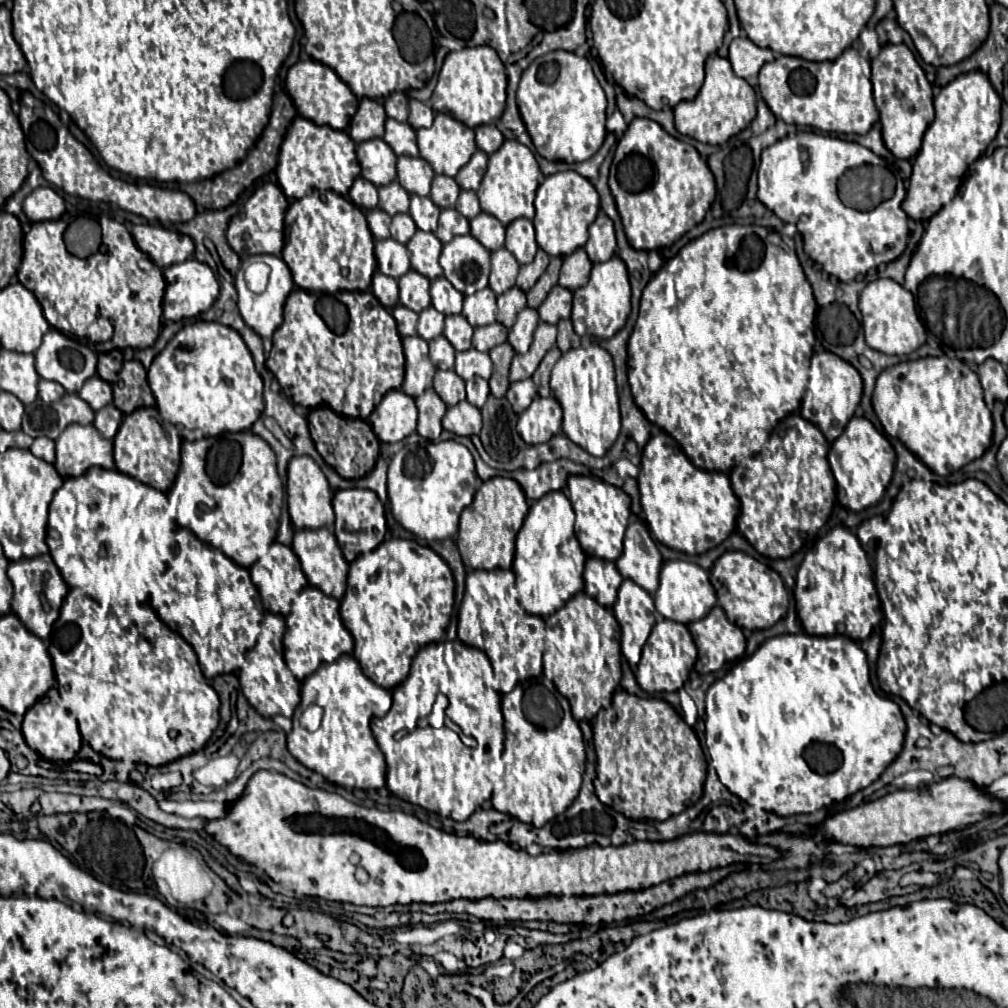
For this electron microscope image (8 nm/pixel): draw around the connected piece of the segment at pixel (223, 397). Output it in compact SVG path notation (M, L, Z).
M192 322L186 324L154 358L148 368L148 384L156 398L156 408L162 420L174 424L186 440L200 440L206 436L218 436L222 432L242 432L250 430L264 410L262 398L262 378L254 368L250 350L246 348L242 336L230 326L218 322Z

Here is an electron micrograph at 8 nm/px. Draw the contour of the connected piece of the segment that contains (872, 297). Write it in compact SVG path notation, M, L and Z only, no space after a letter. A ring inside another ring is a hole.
M890 278L870 282L860 294L860 312L866 344L884 354L910 354L926 342L926 328L916 314L916 302L912 292L902 288Z

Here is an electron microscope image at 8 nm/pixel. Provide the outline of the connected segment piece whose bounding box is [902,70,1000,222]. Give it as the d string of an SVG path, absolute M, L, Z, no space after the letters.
M974 70L946 84L934 100L936 118L928 126L922 148L914 160L910 186L902 202L902 210L918 222L930 220L944 204L948 204L962 184L968 168L984 154L1000 126L1000 98L990 80Z

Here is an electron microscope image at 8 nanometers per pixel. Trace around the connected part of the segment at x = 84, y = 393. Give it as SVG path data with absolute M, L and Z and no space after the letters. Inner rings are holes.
M92 376L90 380L86 380L86 384L78 392L78 396L82 400L86 400L92 410L100 410L102 406L112 402L112 388L100 376Z

